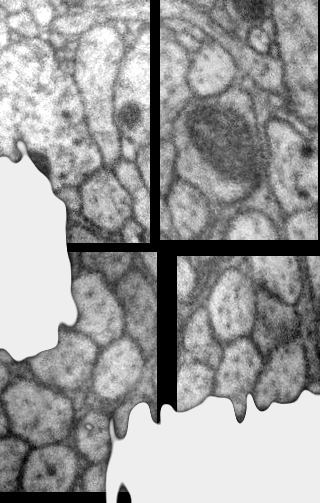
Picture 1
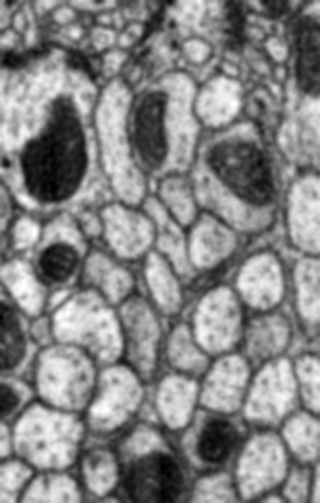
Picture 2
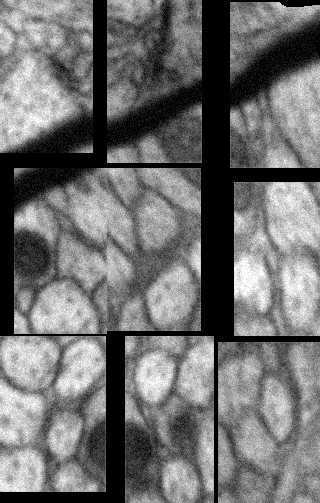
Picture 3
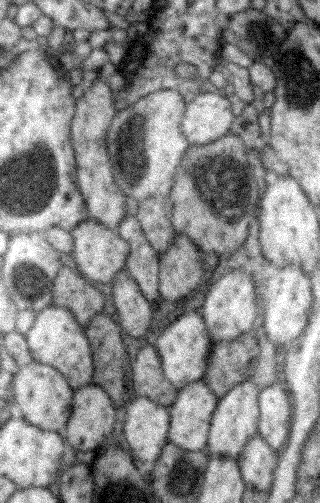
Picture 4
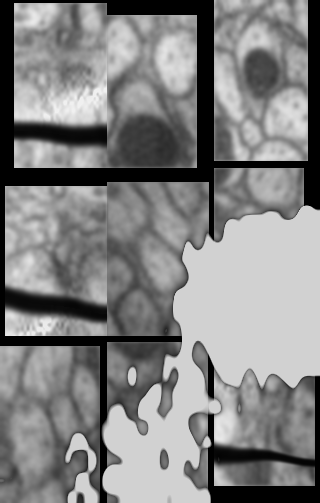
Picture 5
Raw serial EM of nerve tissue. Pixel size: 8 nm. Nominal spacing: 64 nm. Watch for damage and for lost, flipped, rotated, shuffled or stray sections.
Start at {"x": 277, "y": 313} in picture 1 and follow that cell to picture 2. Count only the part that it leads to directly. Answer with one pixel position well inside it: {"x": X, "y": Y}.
{"x": 266, "y": 335}

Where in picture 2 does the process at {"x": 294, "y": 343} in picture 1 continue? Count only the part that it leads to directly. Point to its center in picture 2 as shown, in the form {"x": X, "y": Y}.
{"x": 273, "y": 397}

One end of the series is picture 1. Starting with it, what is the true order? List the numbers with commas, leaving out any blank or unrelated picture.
1, 5, 3, 4, 2

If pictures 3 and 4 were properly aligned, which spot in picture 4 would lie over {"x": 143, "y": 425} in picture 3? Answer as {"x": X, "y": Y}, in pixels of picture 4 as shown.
{"x": 137, "y": 479}

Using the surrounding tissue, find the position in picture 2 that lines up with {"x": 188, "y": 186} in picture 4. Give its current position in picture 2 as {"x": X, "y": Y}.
{"x": 201, "y": 164}

